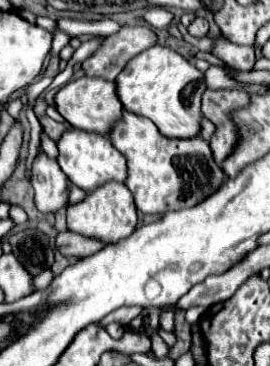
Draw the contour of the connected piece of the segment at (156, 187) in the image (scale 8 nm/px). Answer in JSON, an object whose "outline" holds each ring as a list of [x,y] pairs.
{"outline":[[[123,110],[121,120],[109,130],[109,140],[127,158],[125,186],[131,190],[135,206],[143,214],[165,214],[191,208],[211,196],[225,180],[221,166],[215,164],[211,148],[203,138],[165,138],[151,120],[127,110]]]}

